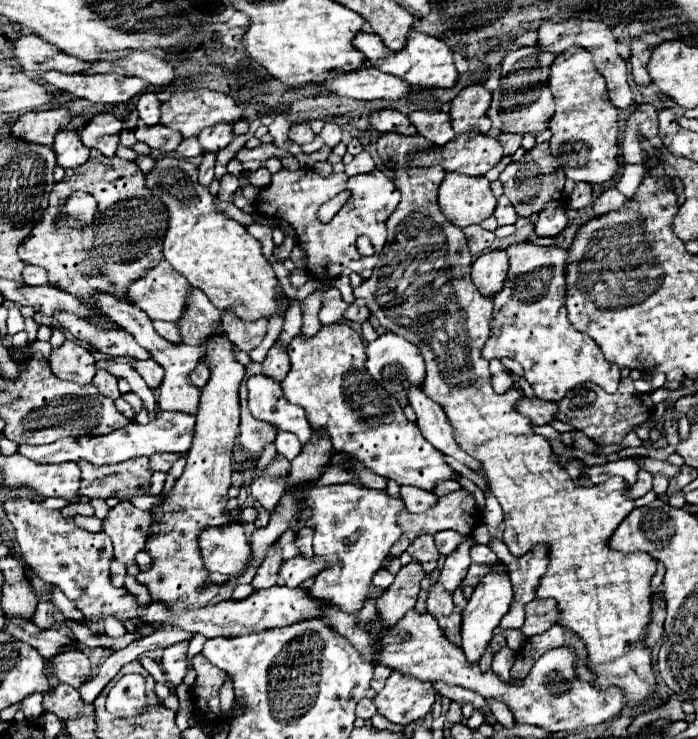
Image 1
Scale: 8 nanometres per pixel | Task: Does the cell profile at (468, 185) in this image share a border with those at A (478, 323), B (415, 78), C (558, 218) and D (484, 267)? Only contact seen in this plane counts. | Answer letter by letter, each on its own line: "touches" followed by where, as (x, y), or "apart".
A: touches (441, 209)
B: apart
C: apart
D: apart

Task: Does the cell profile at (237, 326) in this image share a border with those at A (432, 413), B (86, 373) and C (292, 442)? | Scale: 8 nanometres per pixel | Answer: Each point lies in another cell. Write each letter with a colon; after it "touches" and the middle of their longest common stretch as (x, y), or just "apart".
A: apart
B: apart
C: apart

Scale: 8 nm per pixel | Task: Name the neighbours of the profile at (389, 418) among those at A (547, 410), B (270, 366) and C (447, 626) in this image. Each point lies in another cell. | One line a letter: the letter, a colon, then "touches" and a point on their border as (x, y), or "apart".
A: apart
B: touches (290, 363)
C: apart

